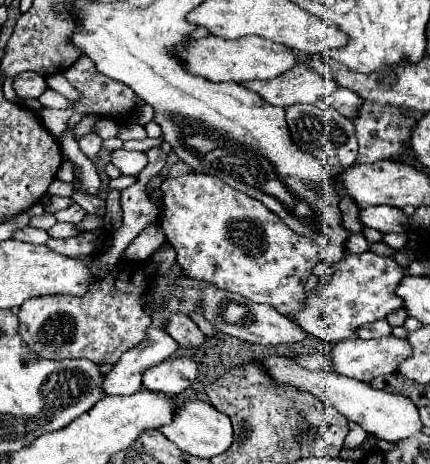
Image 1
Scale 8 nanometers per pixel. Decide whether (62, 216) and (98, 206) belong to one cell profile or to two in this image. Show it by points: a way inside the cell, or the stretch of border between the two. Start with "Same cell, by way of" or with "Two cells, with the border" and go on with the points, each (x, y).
Two cells, with the border (73, 203), (77, 203), (79, 206), (82, 206), (88, 213)

